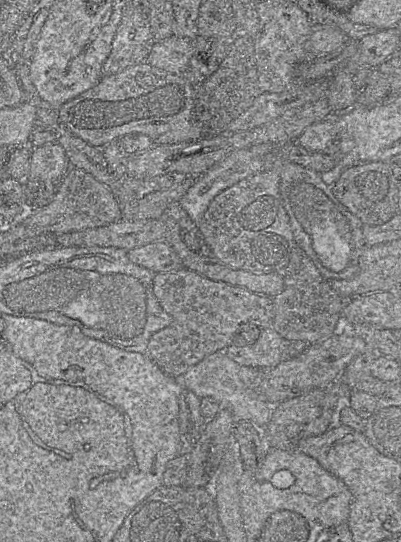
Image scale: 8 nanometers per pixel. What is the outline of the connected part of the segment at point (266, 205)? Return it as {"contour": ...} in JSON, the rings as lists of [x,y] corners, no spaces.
{"contour":[[[265,170],[239,181],[214,197],[197,226],[213,257],[234,269],[253,273],[283,272],[296,244],[279,185],[278,173]]]}

